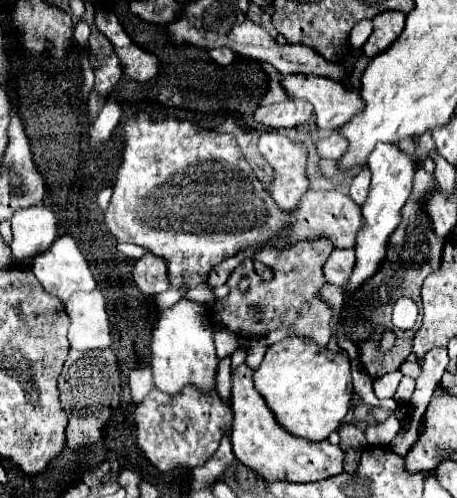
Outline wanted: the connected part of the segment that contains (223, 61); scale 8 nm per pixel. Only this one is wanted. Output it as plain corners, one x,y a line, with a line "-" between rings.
214,48
214,50
210,50
208,54
210,54
210,58
212,58
216,64
220,64
220,66
228,66
228,64
232,64
232,60
236,58
236,54
234,54
230,48

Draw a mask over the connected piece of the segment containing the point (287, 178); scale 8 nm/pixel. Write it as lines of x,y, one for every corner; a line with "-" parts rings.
262,134
258,148
276,172
270,192
272,198
280,208
294,210
302,194
308,190
308,178
304,174
306,148
290,142
282,134

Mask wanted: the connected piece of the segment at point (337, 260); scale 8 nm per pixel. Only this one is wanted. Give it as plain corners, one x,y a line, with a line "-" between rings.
338,248
332,250
332,254
324,264
326,282
342,286
344,280
348,280
348,276
352,274
352,264
354,264
352,250
338,250

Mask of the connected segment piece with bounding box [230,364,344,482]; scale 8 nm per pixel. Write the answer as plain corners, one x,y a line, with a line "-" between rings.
240,364
232,372
232,408
234,408
234,428
232,428
232,448
236,458
256,470
264,480
286,480
286,482
318,482
344,472
340,446
328,440
312,442
290,434
280,426
274,412
268,408
266,400
254,386
254,370

